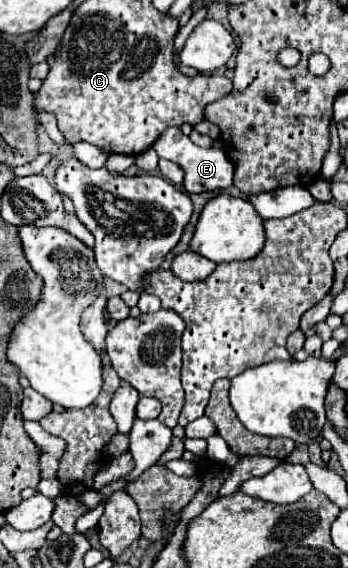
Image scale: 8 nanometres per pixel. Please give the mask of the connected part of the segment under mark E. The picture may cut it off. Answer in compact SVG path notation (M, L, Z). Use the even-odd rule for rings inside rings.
M170 127L166 129L156 143L152 145L154 151L158 153L160 159L170 159L178 163L186 177L184 177L184 189L186 193L206 193L206 191L218 191L218 189L228 189L232 187L232 177L234 177L234 165L226 157L222 149L202 149L194 145L182 131L180 127Z

